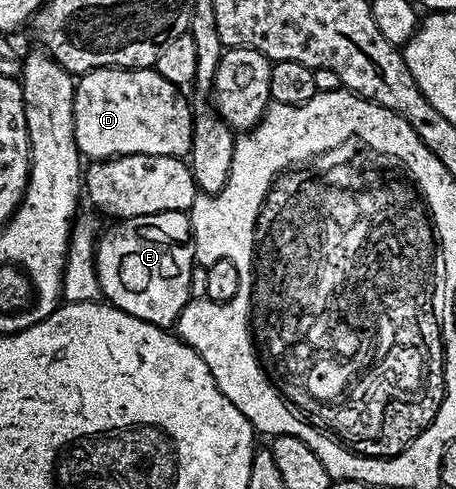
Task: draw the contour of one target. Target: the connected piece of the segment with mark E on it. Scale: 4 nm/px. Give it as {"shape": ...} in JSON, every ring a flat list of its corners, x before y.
{"shape":[[186,211,153,213,145,217,124,219,114,225,116,227,108,235,106,232,105,238,97,247,95,268,102,298,112,307,120,307,125,313,141,321,149,321,158,327,170,328,178,324,180,313,192,298,190,293,191,271,197,266,190,214]]}

